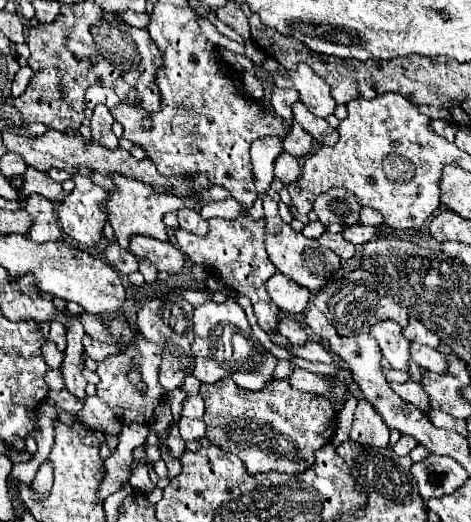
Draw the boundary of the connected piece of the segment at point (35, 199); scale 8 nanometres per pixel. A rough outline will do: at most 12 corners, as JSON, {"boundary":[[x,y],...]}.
{"boundary":[[41,194],[25,200],[33,216],[33,242],[59,242],[61,228],[53,204]]}

